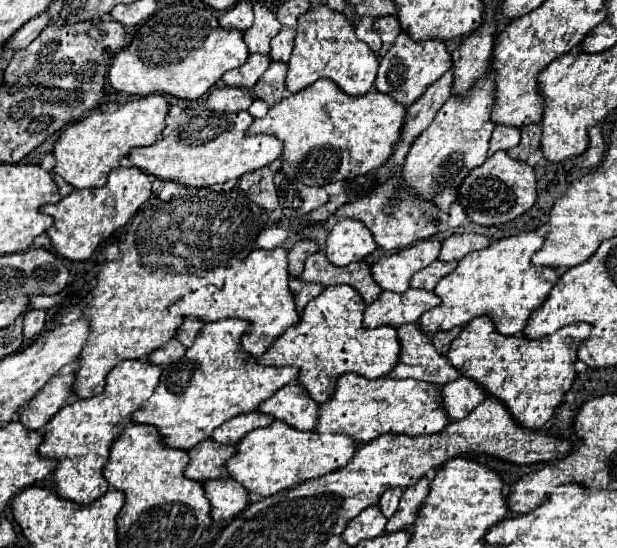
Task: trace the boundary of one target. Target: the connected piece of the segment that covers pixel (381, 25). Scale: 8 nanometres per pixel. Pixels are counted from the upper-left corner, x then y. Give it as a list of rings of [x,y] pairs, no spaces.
[[[378,17],[374,21],[376,33],[382,37],[382,49],[378,51],[378,57],[384,57],[384,53],[392,47],[392,41],[396,41],[396,35],[400,33],[400,23],[396,17]]]

